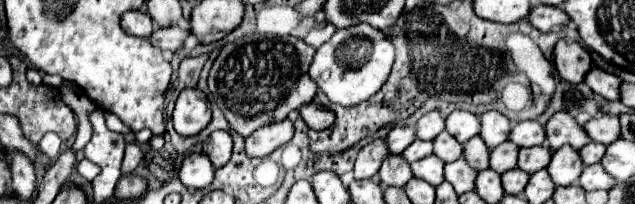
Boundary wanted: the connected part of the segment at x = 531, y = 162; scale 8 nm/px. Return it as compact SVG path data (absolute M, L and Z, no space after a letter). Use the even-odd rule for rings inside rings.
M546 144L542 146L532 146L532 148L520 148L518 152L518 168L528 172L528 174L534 174L536 170L542 170L548 166L552 158L552 152Z

